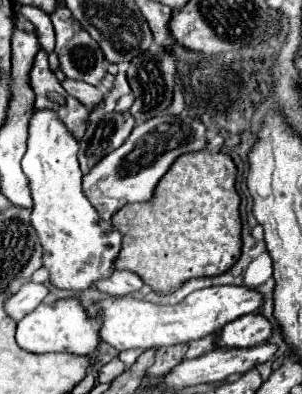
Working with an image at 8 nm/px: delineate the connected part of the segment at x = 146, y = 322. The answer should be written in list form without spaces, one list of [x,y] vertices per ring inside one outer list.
[[[212,286],[212,288],[196,290],[176,306],[160,306],[126,296],[126,298],[100,300],[88,306],[88,310],[90,314],[102,318],[100,338],[110,346],[114,346],[118,352],[122,352],[128,348],[142,348],[142,350],[162,348],[162,346],[198,340],[208,334],[216,334],[228,322],[244,314],[258,312],[262,308],[262,302],[264,302],[262,292],[248,286]]]

